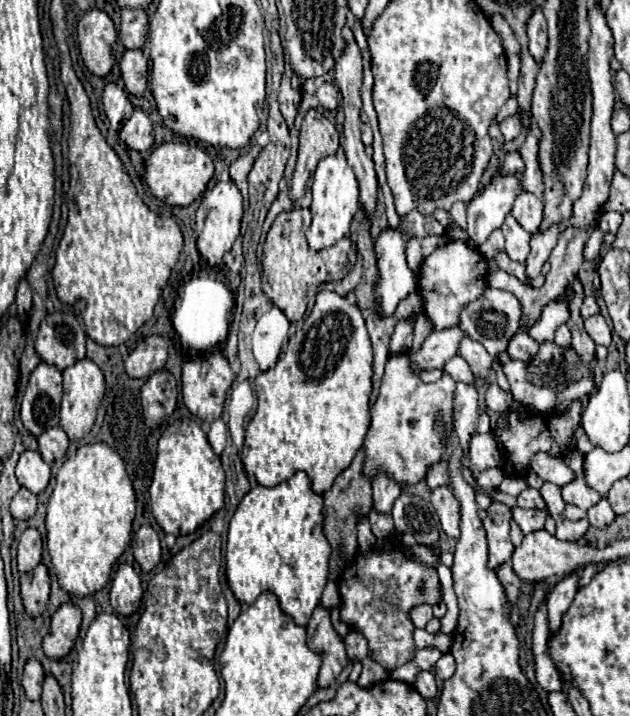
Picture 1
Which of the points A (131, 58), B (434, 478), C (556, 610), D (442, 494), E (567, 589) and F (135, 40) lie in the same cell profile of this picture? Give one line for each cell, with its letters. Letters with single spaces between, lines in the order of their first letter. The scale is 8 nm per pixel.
A
B
C E
D
F

